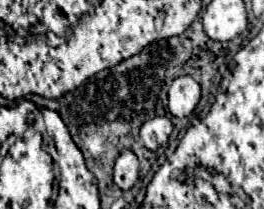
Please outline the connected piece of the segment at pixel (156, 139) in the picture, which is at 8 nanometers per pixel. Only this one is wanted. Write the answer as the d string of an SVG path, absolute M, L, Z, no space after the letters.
M155 116L153 120L147 120L147 122L141 126L139 138L141 138L141 142L143 142L149 150L157 150L161 144L167 142L171 130L173 130L173 124L171 124L169 118L165 118L165 116Z

